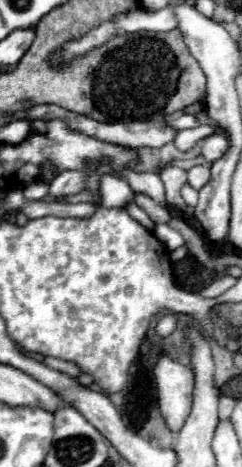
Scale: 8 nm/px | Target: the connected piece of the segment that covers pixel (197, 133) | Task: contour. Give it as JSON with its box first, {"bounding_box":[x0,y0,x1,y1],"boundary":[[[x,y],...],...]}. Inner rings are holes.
{"bounding_box":[176,124,216,150],"boundary":[[[206,124],[206,126],[198,126],[198,128],[192,128],[192,130],[180,130],[176,134],[176,148],[178,150],[190,150],[198,140],[214,134],[216,128]]]}

